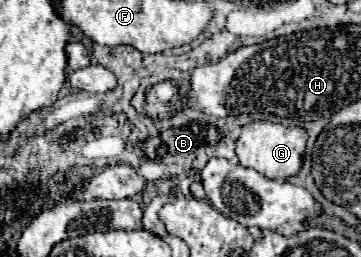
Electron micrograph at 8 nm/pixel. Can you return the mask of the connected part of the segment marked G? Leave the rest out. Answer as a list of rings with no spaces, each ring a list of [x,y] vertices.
[[[260,120],[260,122],[250,122],[242,128],[242,134],[236,142],[236,154],[238,154],[242,166],[254,168],[260,174],[264,174],[266,178],[286,180],[300,172],[302,156],[306,152],[306,140],[308,140],[308,134],[300,126],[286,128],[280,122]]]

